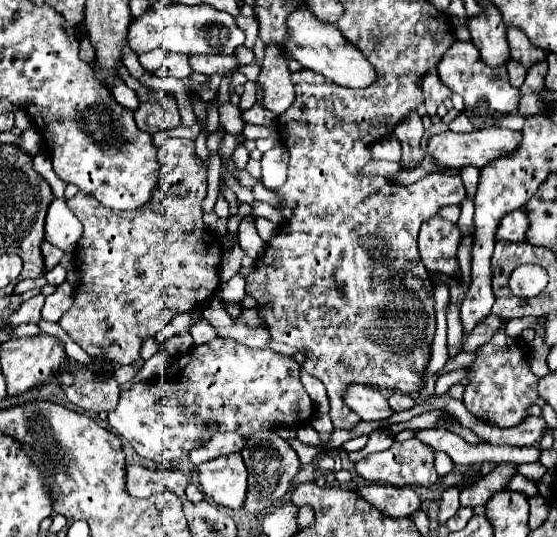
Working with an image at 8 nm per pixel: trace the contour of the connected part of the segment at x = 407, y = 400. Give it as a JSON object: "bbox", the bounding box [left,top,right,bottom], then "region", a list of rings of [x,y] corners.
{"bbox":[388,392,414,412],"region":[[[394,392],[388,398],[388,402],[390,402],[390,408],[394,412],[404,412],[404,410],[410,410],[414,406],[414,398],[408,396],[408,394],[402,394],[402,392]]]}

